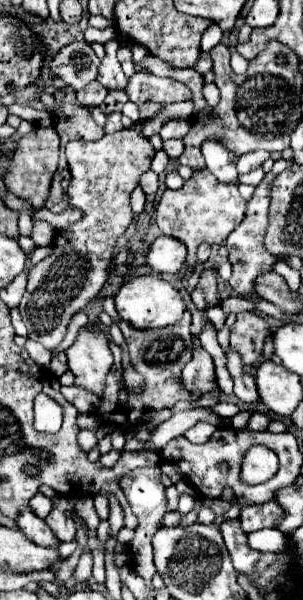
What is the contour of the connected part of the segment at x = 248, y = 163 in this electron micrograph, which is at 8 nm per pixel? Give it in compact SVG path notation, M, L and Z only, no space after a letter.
M255 150L255 152L249 152L249 154L243 154L239 158L239 164L237 164L237 170L243 174L243 172L251 172L259 166L263 166L265 160L269 160L271 154L265 152L265 150Z

